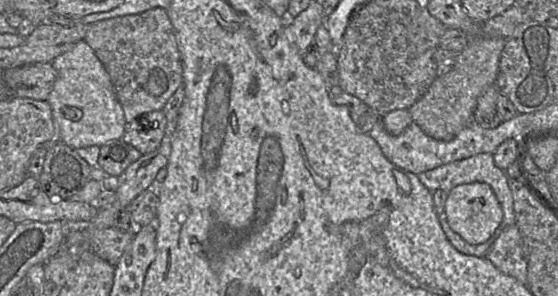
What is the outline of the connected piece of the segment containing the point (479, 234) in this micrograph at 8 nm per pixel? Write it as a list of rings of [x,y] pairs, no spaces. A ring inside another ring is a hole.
[[[481,182],[454,187],[447,195],[444,215],[450,228],[471,245],[488,241],[503,220],[503,210],[495,193],[488,184]]]

